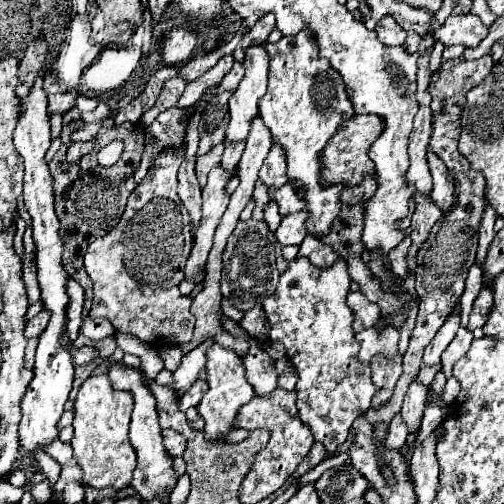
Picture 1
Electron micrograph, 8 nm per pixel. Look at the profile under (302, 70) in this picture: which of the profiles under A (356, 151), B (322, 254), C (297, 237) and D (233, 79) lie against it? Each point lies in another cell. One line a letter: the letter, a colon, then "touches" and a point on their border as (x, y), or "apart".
A: touches (322, 152)
B: touches (314, 235)
C: touches (305, 220)
D: apart

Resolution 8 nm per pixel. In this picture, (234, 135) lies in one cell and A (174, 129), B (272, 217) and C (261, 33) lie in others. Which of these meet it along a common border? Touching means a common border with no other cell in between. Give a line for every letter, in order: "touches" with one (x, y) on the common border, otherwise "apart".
A: apart
B: apart
C: touches (253, 44)

